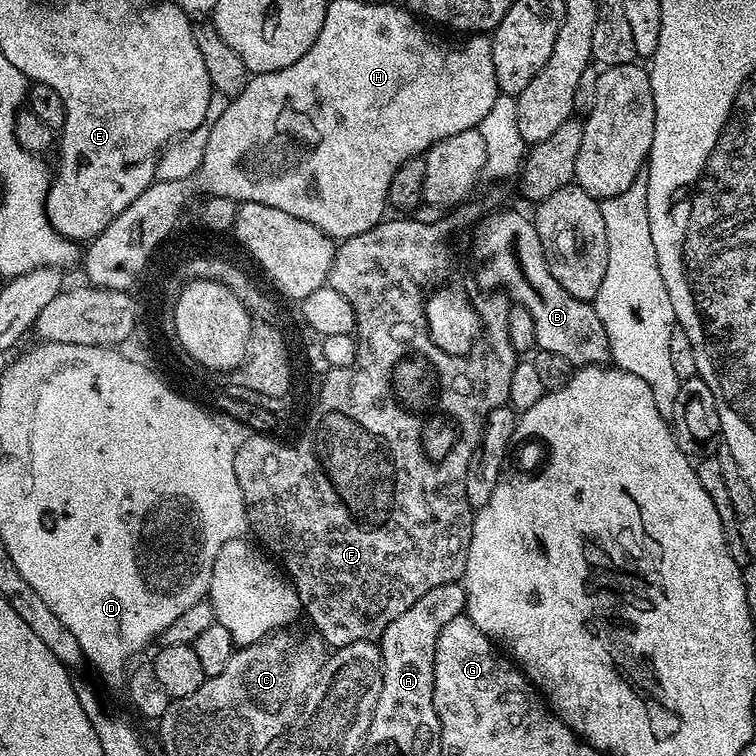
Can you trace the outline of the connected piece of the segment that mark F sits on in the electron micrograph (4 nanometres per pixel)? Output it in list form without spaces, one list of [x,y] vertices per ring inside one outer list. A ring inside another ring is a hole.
[[[464,210],[449,211],[434,222],[418,222],[413,218],[407,220],[385,218],[370,230],[354,234],[350,239],[341,240],[336,244],[327,287],[338,290],[338,294],[342,294],[342,298],[346,298],[346,302],[354,306],[356,357],[354,362],[350,362],[350,366],[331,369],[322,377],[320,392],[324,400],[328,400],[328,436],[304,436],[304,444],[300,444],[300,448],[276,448],[276,444],[268,444],[268,439],[263,434],[257,434],[246,437],[234,448],[234,474],[242,490],[242,502],[246,506],[251,535],[282,565],[283,571],[296,589],[303,615],[306,620],[308,616],[309,622],[312,623],[309,625],[332,650],[363,640],[379,641],[386,626],[390,626],[390,622],[394,622],[398,614],[406,614],[406,610],[410,610],[410,606],[414,606],[414,602],[418,602],[422,594],[434,590],[434,586],[455,584],[464,575],[474,515],[474,509],[466,502],[468,469],[473,465],[474,453],[479,449],[480,435],[490,410],[503,408],[508,404],[510,378],[514,378],[518,354],[486,352],[486,336],[476,336],[478,332],[476,318],[478,320],[482,318],[476,312],[509,310],[510,301],[500,290],[492,290],[485,294],[475,279],[468,277],[467,280],[460,273],[460,268],[456,265],[456,251],[460,248],[459,236],[468,227],[469,231],[474,224],[470,213],[460,211]],[[388,288],[408,288],[408,296],[412,299],[412,305],[409,308],[398,309],[389,324]]]

